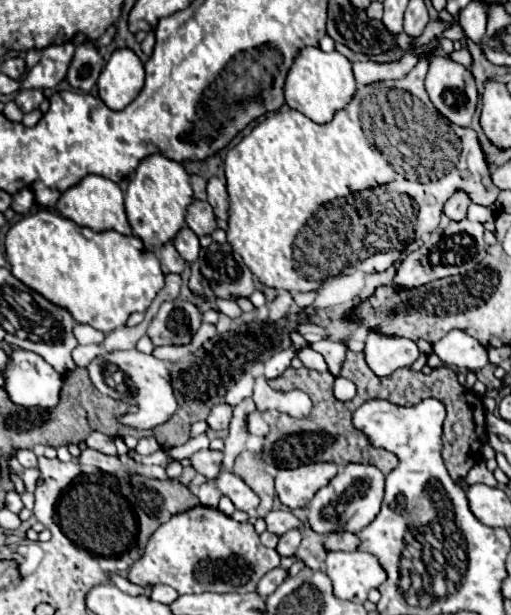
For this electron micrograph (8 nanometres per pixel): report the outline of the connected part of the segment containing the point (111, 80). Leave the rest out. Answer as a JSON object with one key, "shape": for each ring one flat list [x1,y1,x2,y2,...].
{"shape":[[117,49,99,75,97,91,107,107,121,111,139,95,143,81,145,71,139,57,131,49]]}

